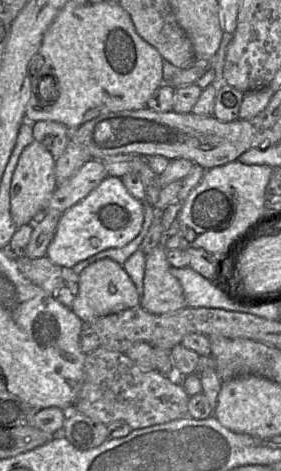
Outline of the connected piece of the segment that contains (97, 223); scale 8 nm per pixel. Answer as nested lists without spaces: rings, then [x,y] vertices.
[[[107,176],[84,199],[62,213],[46,256],[57,265],[73,268],[103,250],[127,245],[140,233],[143,223],[143,202],[128,192],[121,178]]]

